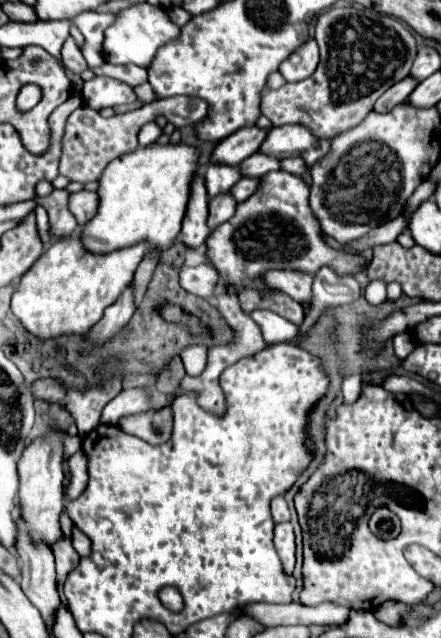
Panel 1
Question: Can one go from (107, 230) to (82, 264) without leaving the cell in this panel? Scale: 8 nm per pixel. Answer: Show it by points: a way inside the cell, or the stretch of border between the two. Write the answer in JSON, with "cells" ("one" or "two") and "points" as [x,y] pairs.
{"cells":"two","points":[[78,233],[87,254],[103,255],[112,251],[133,247],[140,243],[147,244],[148,248]]}

